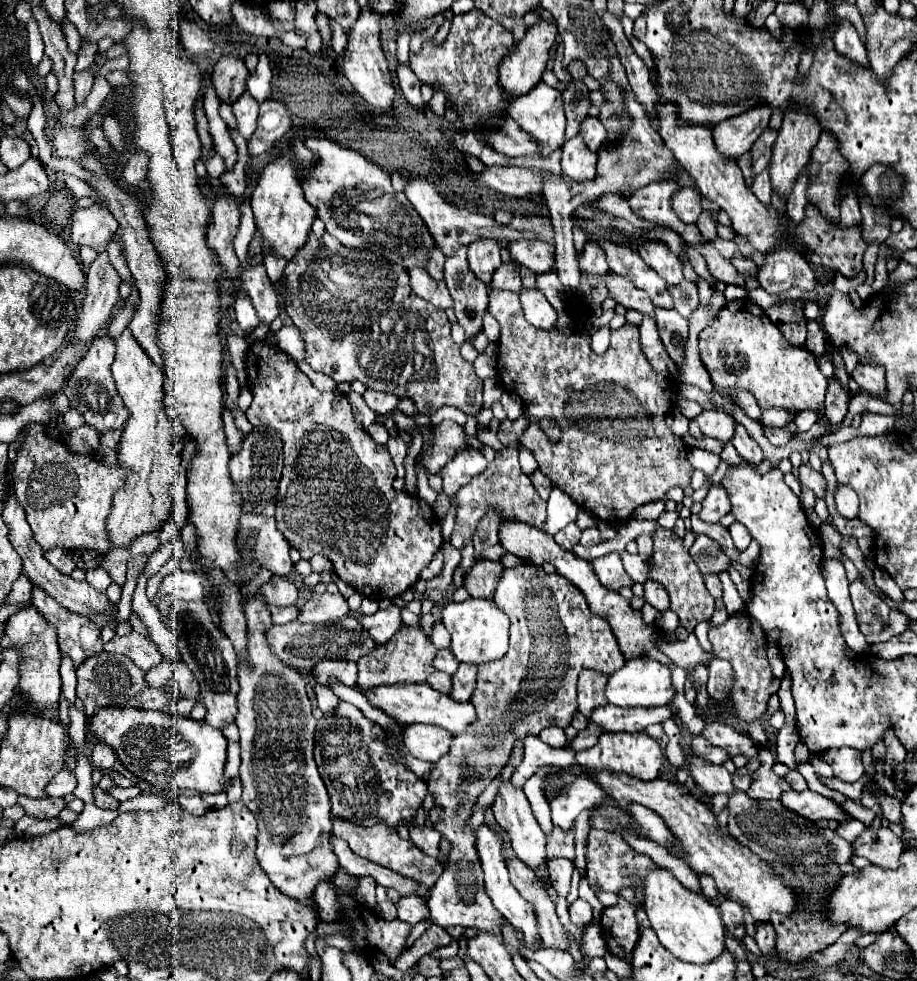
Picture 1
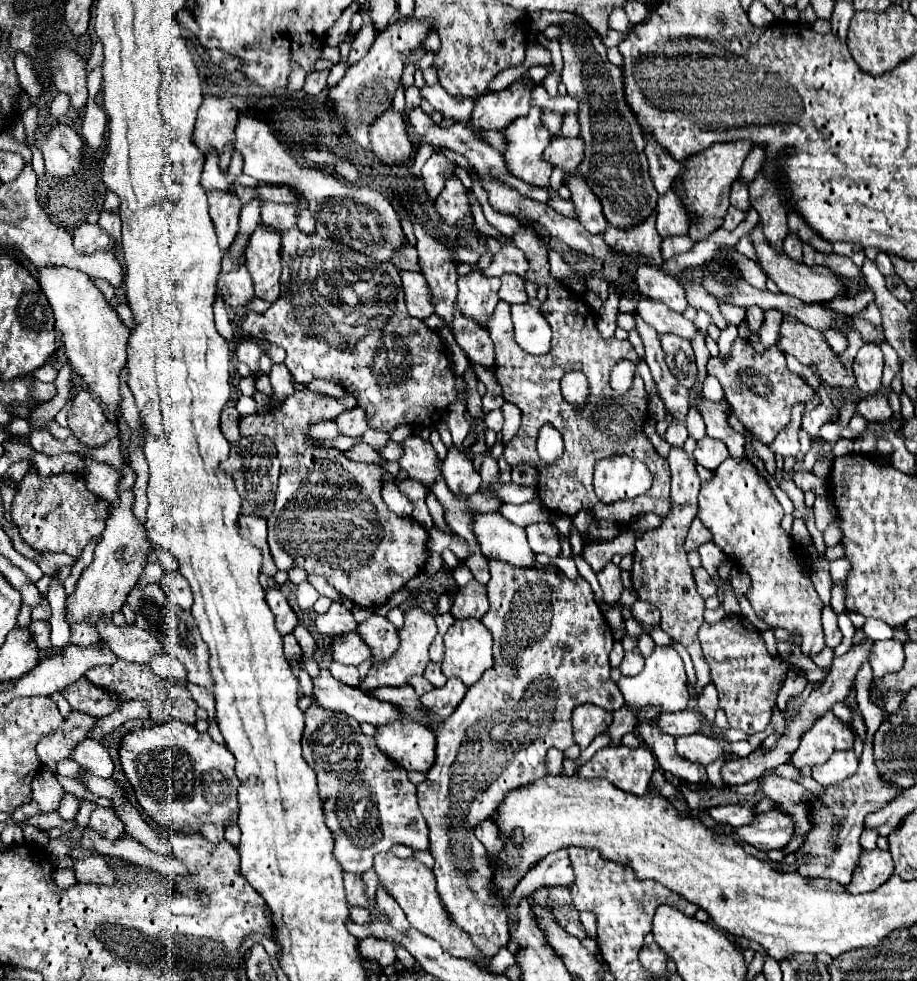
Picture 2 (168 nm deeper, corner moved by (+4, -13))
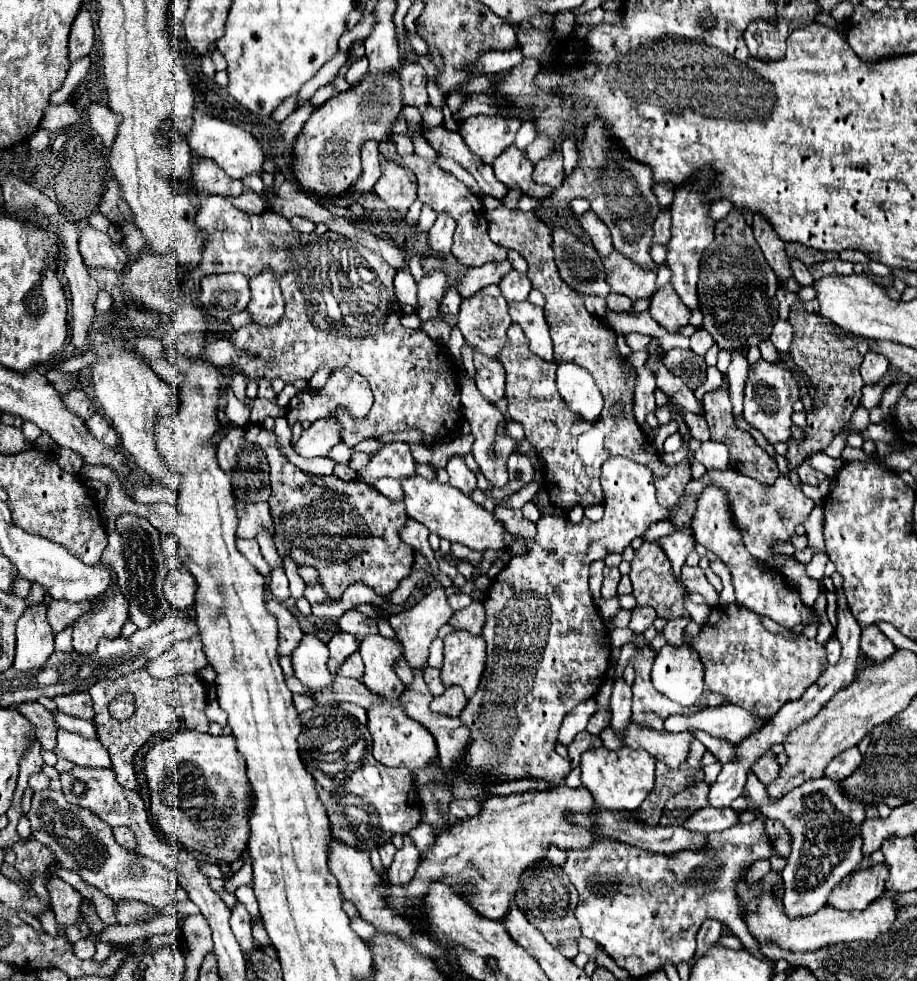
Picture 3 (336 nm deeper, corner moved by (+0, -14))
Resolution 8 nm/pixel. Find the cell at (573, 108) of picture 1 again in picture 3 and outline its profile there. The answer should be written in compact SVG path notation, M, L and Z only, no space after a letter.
M525 119L523 125L521 125L521 129L519 129L519 133L517 133L515 145L517 145L519 149L525 149L537 135L539 135L539 133L537 133L535 123L531 123L531 119Z

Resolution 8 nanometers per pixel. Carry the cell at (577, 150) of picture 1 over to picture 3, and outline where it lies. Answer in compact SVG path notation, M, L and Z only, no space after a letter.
M585 211L581 217L581 227L589 233L595 249L599 251L601 257L607 257L613 249L613 243L611 243L611 233L609 233L609 227L593 213L593 211Z

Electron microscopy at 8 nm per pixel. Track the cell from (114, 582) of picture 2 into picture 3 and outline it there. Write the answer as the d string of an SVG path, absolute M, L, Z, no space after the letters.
M111 571L111 587L107 589L107 595L95 599L93 609L77 617L73 623L73 649L77 653L93 653L101 637L119 637L127 619L127 601L119 591L115 571Z

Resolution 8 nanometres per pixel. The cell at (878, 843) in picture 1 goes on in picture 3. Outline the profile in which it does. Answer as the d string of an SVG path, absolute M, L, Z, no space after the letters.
M887 863L859 869L847 875L847 879L843 879L839 887L835 887L827 903L833 907L839 907L841 911L865 909L871 901L883 895L885 881L887 881Z

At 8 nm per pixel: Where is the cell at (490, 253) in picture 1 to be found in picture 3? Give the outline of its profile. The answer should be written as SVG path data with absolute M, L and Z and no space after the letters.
M491 285L491 287L485 287L483 291L479 291L479 295L473 295L471 299L461 299L459 323L457 325L459 325L463 337L467 339L467 343L471 347L481 349L489 357L499 357L499 351L505 345L507 327L511 325L511 317L509 317L509 311L507 311L507 301L503 299L499 287Z

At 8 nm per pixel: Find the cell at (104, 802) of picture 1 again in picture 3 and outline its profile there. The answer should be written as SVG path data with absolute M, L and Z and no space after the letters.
M113 827L113 835L115 835L115 841L125 847L125 849L133 849L135 847L135 835L131 833L129 827Z

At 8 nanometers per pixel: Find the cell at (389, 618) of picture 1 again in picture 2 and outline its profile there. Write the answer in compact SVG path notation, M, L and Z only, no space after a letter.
M343 634L339 638L335 638L331 642L331 652L329 652L331 660L333 662L339 662L339 664L353 664L353 666L359 666L361 662L365 662L369 658L369 650L367 646L363 646L359 634Z

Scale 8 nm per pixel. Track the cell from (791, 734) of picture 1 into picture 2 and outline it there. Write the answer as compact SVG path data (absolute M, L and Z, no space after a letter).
M765 776L761 780L761 788L763 788L765 796L773 802L775 808L779 808L783 814L793 818L793 822L795 822L793 838L805 834L805 830L811 830L809 818L803 818L805 806L801 802L801 794L805 792L805 788L801 784L781 778L781 776Z

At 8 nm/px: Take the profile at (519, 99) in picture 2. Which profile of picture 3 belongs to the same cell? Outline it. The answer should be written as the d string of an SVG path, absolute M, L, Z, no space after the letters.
M473 115L461 123L461 135L469 149L485 163L493 163L513 141L521 127L519 115Z

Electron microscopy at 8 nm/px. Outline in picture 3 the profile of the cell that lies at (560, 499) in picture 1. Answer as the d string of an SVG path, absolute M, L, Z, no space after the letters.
M623 675L615 677L613 681L613 693L611 693L611 729L615 733L621 733L623 727L627 727L627 721L631 721L631 687L625 683Z

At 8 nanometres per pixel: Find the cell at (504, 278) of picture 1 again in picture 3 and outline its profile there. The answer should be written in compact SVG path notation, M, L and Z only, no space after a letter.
M515 269L509 271L509 273L501 279L499 287L501 287L501 291L503 291L503 295L505 295L505 299L507 299L509 303L511 303L511 301L525 301L527 295L529 295L529 291L533 289L529 277L527 277L525 273L515 271Z

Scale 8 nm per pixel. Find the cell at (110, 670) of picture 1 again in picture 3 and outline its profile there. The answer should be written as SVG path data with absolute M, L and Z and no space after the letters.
M71 693L71 695L57 695L55 697L57 711L79 717L79 719L93 719L95 709L91 703L89 693Z

